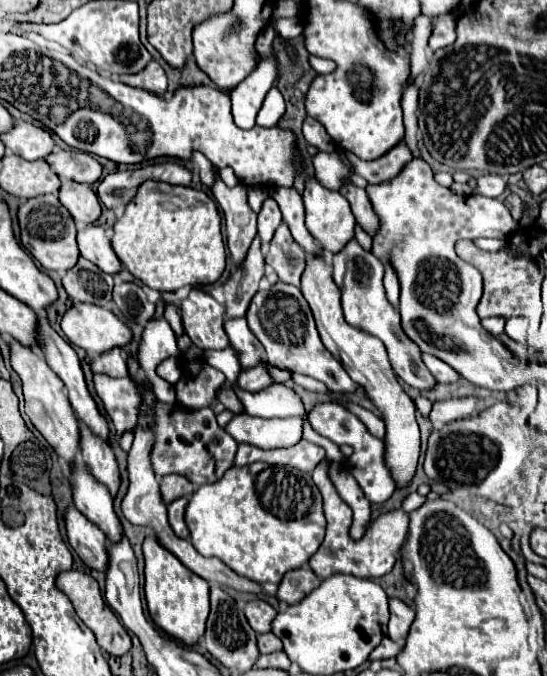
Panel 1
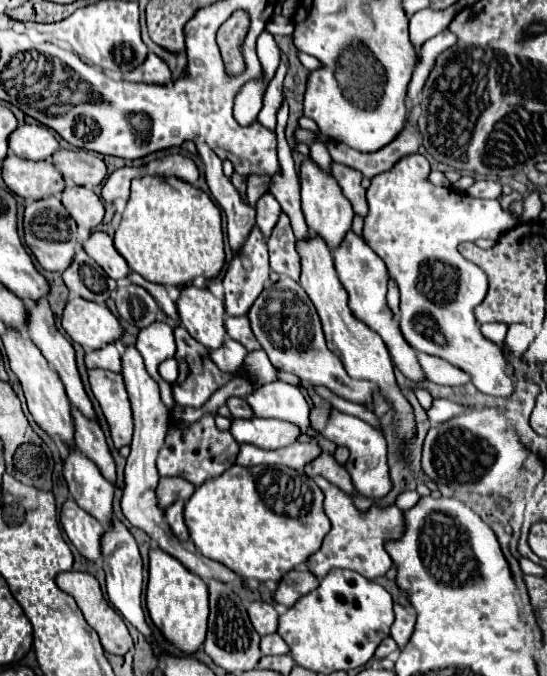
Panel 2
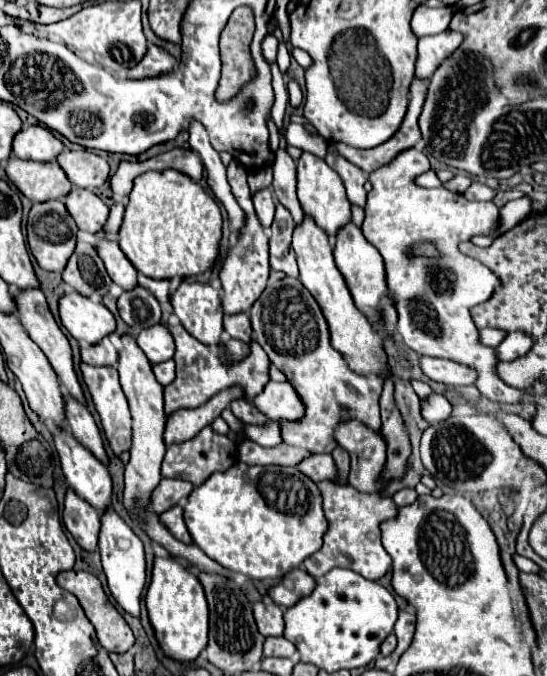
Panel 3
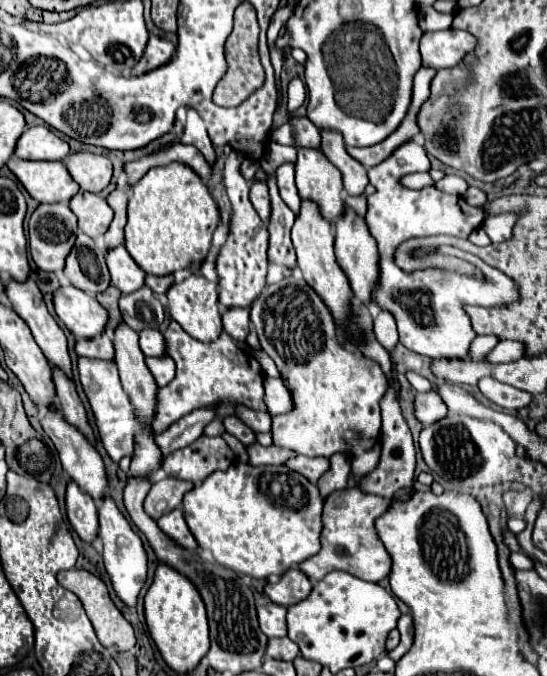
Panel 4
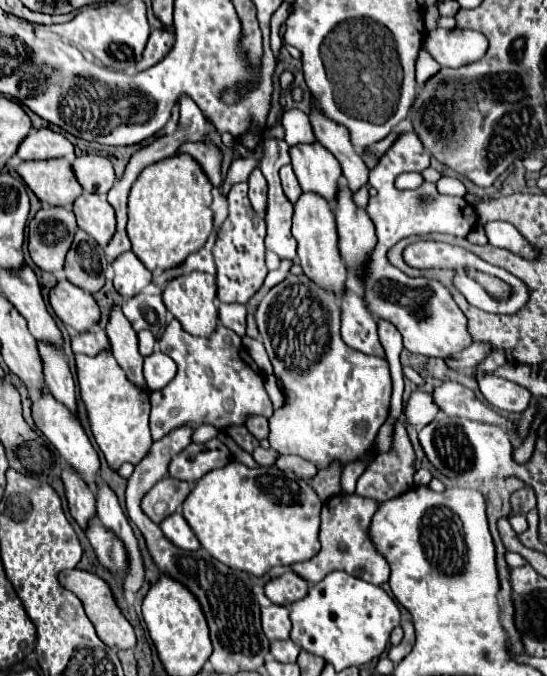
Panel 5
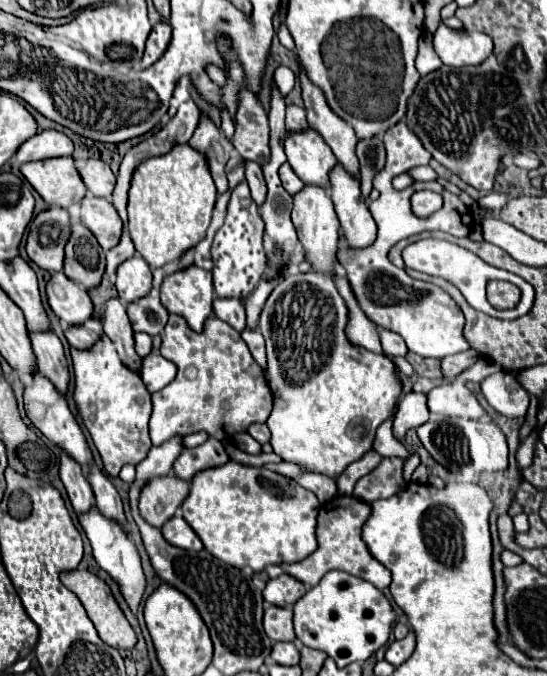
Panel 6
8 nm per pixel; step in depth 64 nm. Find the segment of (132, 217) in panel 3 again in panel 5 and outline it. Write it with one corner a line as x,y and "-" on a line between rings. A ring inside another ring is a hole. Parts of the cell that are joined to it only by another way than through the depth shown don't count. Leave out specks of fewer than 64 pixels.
186,154
170,156
156,164
150,164
148,168
144,168
144,172
140,172
128,198
126,232
132,242
132,252
150,272
154,272
156,268
168,270
180,266
190,254
198,252
206,244
208,236
214,230
214,216
210,204
212,204
212,184
208,182
202,168
190,156

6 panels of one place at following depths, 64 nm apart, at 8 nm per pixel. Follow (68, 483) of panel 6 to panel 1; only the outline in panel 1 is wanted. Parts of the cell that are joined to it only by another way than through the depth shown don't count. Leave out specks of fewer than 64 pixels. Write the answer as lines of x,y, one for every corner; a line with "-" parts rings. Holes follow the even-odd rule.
70,506
66,512
66,530
68,530
68,542
80,556
80,560
92,570
106,572
108,540
104,532
94,524
90,524
90,520
86,520
74,506

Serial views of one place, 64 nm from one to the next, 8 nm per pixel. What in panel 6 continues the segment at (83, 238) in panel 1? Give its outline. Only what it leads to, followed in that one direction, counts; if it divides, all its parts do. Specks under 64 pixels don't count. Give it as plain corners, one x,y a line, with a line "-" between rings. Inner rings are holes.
132,256
124,260
116,270
116,290
122,302
134,302
146,296
152,288
150,266
140,258

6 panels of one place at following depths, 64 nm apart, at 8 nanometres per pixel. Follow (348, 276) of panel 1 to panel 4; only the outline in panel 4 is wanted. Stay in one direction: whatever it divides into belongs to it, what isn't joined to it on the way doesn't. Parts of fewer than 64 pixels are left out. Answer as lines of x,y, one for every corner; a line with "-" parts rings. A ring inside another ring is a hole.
346,208
344,216
334,224
334,232
336,232
336,242
334,242
334,252
336,252
336,260
340,264
340,268
344,270
350,288
354,292
354,298
360,304
370,304
372,302
372,294
376,290
378,278
380,278
380,266
378,266
378,248
374,238
370,236
364,218
356,216
354,210

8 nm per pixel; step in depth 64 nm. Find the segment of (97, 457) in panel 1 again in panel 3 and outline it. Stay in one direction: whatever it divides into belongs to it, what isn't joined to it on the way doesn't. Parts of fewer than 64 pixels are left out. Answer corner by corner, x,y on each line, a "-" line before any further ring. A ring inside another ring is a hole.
64,394
66,396
66,418
68,418
68,428
72,432
72,436
84,446
88,448
102,464
108,466
108,456
106,456
106,450
104,450
104,440
102,440
102,434
92,418
92,414
76,400
70,396
70,394

